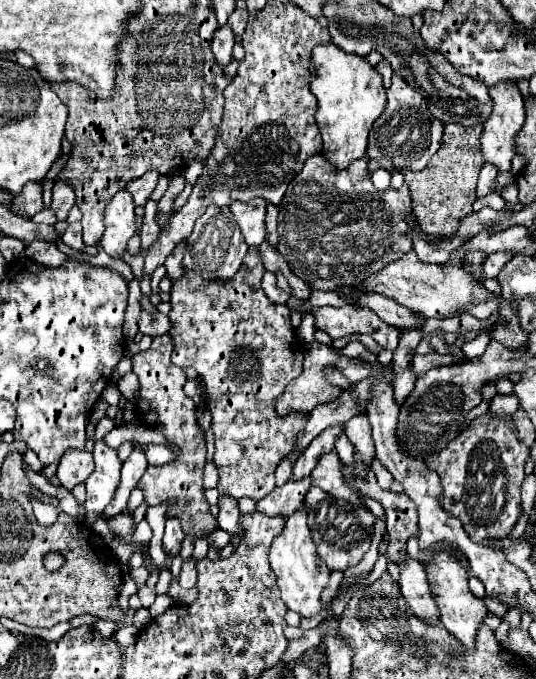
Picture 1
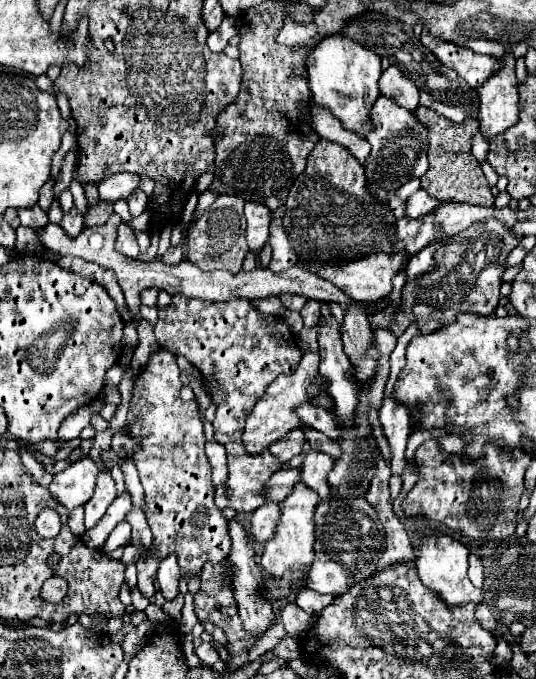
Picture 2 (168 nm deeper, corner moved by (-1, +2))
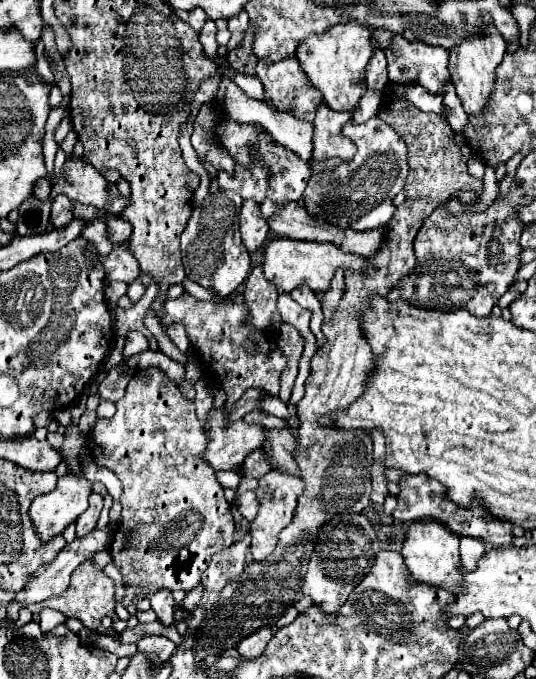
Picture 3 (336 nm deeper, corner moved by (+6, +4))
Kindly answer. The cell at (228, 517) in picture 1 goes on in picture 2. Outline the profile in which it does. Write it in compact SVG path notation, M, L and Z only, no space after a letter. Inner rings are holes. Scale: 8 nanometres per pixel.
M229 520L229 534L231 534L231 554L229 554L229 562L233 566L233 592L235 592L235 600L239 606L239 616L243 622L243 628L247 632L251 632L253 636L261 636L265 630L269 630L275 624L275 612L271 610L271 604L267 600L261 598L259 594L259 580L261 580L261 570L255 562L255 552L251 546L251 538L247 536L245 528L237 522L237 520Z

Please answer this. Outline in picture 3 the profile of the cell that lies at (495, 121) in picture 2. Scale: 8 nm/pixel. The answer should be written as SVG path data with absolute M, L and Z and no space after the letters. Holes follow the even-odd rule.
M488 30L488 34L480 38L468 38L460 46L456 46L456 50L450 50L452 82L468 116L480 116L484 110L488 110L490 94L496 82L496 66L502 62L504 54L506 42L504 38L500 38L500 34L492 34L492 30Z

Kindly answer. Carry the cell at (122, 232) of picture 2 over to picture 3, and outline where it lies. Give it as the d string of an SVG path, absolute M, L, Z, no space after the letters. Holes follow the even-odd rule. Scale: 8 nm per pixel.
M91 244L84 248L84 256L88 260L92 260L94 264L100 262L104 266L104 272L106 272L108 280L122 280L122 282L130 284L140 272L134 254L124 246L114 248L108 256L100 256L95 245Z

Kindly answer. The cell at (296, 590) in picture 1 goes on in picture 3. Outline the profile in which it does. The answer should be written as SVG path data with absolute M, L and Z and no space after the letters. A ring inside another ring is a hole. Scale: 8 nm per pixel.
M272 470L260 478L260 484L256 488L256 496L260 498L260 510L254 522L250 524L250 530L252 530L250 552L256 562L262 562L264 556L270 556L270 552L276 548L278 532L292 522L294 510L302 492L304 492L304 482L300 478L292 478L290 474L280 474L278 470Z

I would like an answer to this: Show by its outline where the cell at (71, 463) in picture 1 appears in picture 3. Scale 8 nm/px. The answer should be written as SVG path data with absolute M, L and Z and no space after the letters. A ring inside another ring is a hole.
M80 470L78 474L66 472L58 478L52 492L36 496L30 506L30 518L40 538L46 542L48 538L62 534L64 528L88 508L90 492L92 482Z

